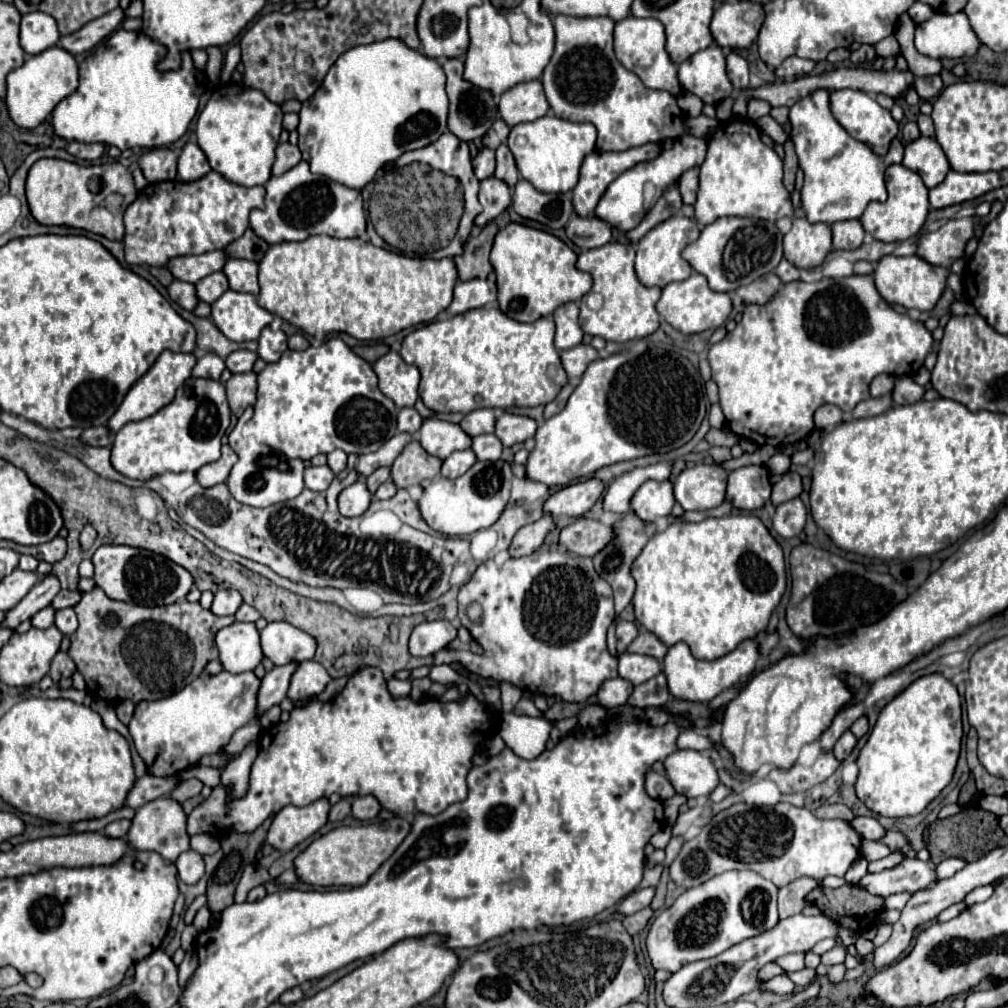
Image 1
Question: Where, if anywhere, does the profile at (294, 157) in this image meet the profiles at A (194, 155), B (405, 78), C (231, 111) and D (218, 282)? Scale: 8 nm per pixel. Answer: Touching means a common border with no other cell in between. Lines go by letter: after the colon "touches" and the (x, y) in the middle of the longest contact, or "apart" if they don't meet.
A: apart
B: touches (300, 152)
C: touches (274, 159)
D: apart

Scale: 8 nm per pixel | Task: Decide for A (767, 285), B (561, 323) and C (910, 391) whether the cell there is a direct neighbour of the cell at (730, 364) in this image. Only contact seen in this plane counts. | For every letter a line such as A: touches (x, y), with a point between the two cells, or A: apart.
A: touches (768, 301)
B: apart
C: touches (903, 376)

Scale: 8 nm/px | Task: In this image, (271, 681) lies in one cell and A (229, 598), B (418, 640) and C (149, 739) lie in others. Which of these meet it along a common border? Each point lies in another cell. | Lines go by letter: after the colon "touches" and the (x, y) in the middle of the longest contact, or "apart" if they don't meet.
A: apart
B: apart
C: touches (257, 700)

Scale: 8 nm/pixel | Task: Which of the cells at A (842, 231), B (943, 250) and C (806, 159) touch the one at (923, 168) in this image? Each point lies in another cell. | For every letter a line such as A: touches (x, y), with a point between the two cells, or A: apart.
A: apart
B: apart
C: touches (903, 154)

